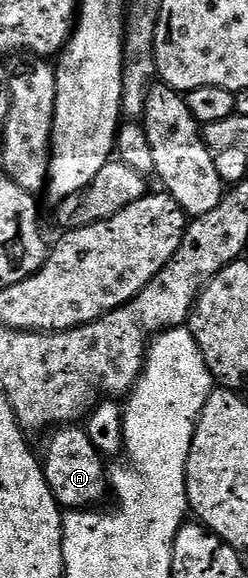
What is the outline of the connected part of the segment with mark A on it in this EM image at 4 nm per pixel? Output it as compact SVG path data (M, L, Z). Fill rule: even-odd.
M56 428L51 431L52 439L42 453L44 479L55 496L56 502L65 511L95 507L110 490L110 474L104 471L105 459L100 451L90 444L90 436L84 428Z

